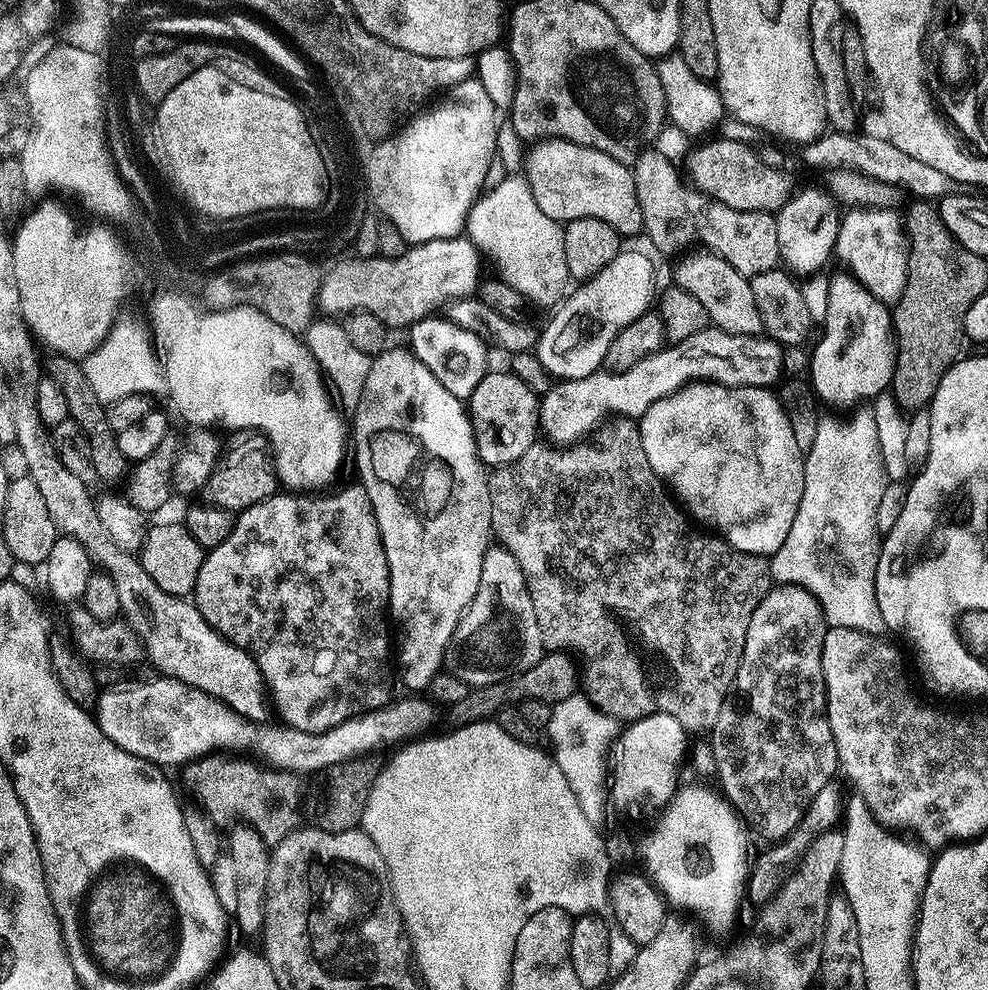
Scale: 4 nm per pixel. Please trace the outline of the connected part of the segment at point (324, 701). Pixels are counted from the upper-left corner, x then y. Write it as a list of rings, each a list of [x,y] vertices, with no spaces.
[[[353,482],[348,484],[345,488],[340,488],[337,492],[332,492],[329,496],[322,496],[326,494],[277,494],[266,498],[262,503],[255,504],[249,508],[244,509],[235,517],[232,529],[230,530],[230,538],[226,538],[226,542],[222,542],[222,546],[211,549],[205,555],[202,566],[198,570],[198,582],[194,589],[194,603],[196,608],[202,614],[202,618],[206,618],[208,625],[212,627],[218,634],[222,634],[225,640],[229,640],[234,646],[245,649],[254,658],[254,662],[258,666],[258,670],[264,675],[264,682],[270,691],[271,697],[276,704],[285,720],[283,720],[289,727],[297,728],[303,732],[325,732],[330,730],[334,726],[338,726],[342,722],[346,722],[351,716],[360,716],[364,712],[373,712],[375,708],[381,708],[383,704],[389,703],[393,699],[394,693],[392,693],[392,676],[394,680],[394,672],[388,669],[388,624],[386,619],[386,613],[389,611],[390,605],[388,599],[390,598],[390,570],[388,569],[388,563],[386,562],[386,550],[382,546],[382,538],[380,537],[380,531],[378,530],[378,522],[374,518],[374,506],[370,506],[370,494],[364,488],[363,484],[359,482]]]

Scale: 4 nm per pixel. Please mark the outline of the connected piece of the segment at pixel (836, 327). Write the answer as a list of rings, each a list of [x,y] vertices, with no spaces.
[[[843,274],[844,276],[832,276],[829,279],[829,302],[828,302],[828,316],[822,321],[822,328],[824,333],[820,336],[820,341],[816,344],[816,349],[812,352],[812,376],[810,375],[810,383],[812,391],[816,393],[816,399],[821,405],[824,404],[860,404],[863,400],[872,402],[879,394],[883,393],[885,389],[891,385],[892,371],[896,365],[896,345],[894,343],[894,333],[892,330],[892,313],[889,305],[883,304],[878,298],[874,298],[863,286],[856,283],[851,275]]]

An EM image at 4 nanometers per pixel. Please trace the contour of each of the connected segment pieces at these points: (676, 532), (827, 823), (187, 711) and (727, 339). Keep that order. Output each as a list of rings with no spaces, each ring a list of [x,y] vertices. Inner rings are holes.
[[[628,418],[617,419],[620,421],[608,430],[601,429],[595,435],[596,441],[593,444],[583,443],[573,450],[563,451],[566,452],[564,454],[558,453],[561,452],[558,450],[539,452],[539,447],[534,446],[515,464],[497,467],[488,478],[492,531],[495,539],[500,539],[497,541],[508,548],[522,566],[534,602],[534,614],[538,614],[538,626],[542,630],[545,649],[569,650],[574,654],[578,652],[588,663],[588,667],[584,666],[582,670],[584,675],[582,688],[590,703],[619,722],[641,720],[659,712],[670,714],[670,718],[678,718],[678,722],[685,730],[695,734],[703,728],[704,731],[710,730],[716,725],[716,719],[722,710],[722,702],[726,702],[738,674],[742,650],[746,646],[746,630],[750,630],[750,618],[774,586],[772,569],[765,557],[739,552],[719,535],[707,536],[706,533],[699,532],[704,530],[690,523],[689,517],[670,495],[664,481],[658,474],[654,474],[646,458],[646,450],[642,450],[639,427],[633,421],[631,424],[624,419]]]
[[[833,782],[822,786],[822,790],[818,790],[818,794],[814,794],[814,802],[810,802],[810,806],[806,810],[806,814],[798,822],[796,829],[788,836],[785,836],[783,840],[773,843],[768,846],[768,849],[761,854],[760,857],[755,857],[754,863],[750,868],[750,875],[748,883],[746,885],[746,896],[750,901],[762,900],[761,902],[768,902],[772,900],[774,896],[780,891],[780,888],[785,884],[785,878],[793,875],[794,869],[799,865],[800,861],[803,860],[806,853],[810,850],[810,846],[820,837],[824,832],[831,832],[841,823],[842,820],[842,800],[840,804],[840,788],[839,783]]]
[[[155,679],[117,692],[101,691],[94,706],[94,719],[106,738],[132,756],[157,766],[180,766],[217,750],[228,750],[224,748],[244,748],[255,738],[255,727],[249,721],[210,694],[188,688],[181,680]]]
[[[709,326],[690,338],[669,343],[661,348],[656,355],[650,358],[642,358],[642,362],[630,366],[630,370],[625,372],[601,370],[590,374],[586,378],[562,380],[553,383],[549,391],[540,400],[540,427],[543,435],[548,435],[556,443],[553,445],[572,446],[577,442],[583,441],[585,439],[583,436],[587,432],[590,432],[590,434],[595,433],[604,424],[602,423],[603,420],[611,412],[624,414],[637,408],[637,413],[643,414],[647,412],[652,404],[666,399],[667,396],[675,395],[680,389],[687,387],[693,382],[724,384],[728,388],[767,388],[775,385],[781,379],[780,371],[784,368],[784,352],[785,349],[771,338],[739,336],[738,334],[724,332],[715,326]]]

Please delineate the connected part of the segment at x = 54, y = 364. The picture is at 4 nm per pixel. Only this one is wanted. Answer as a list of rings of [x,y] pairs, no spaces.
[[[59,354],[45,355],[42,360],[42,372],[47,379],[52,380],[62,390],[66,398],[66,406],[70,419],[82,430],[86,438],[86,446],[90,446],[90,462],[94,462],[96,480],[105,480],[108,484],[116,484],[124,475],[130,472],[130,461],[124,457],[122,450],[118,450],[116,441],[117,433],[108,421],[108,409],[106,405],[98,400],[90,381],[84,373],[83,363],[71,360],[68,356]]]

